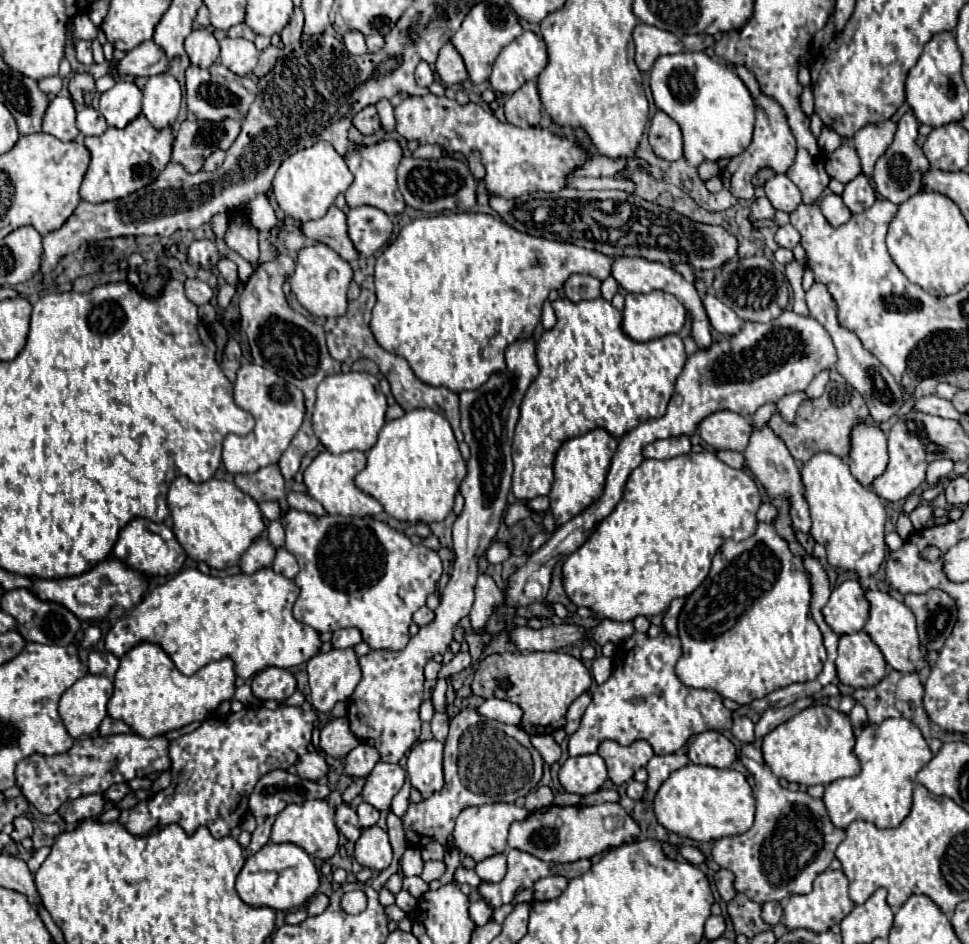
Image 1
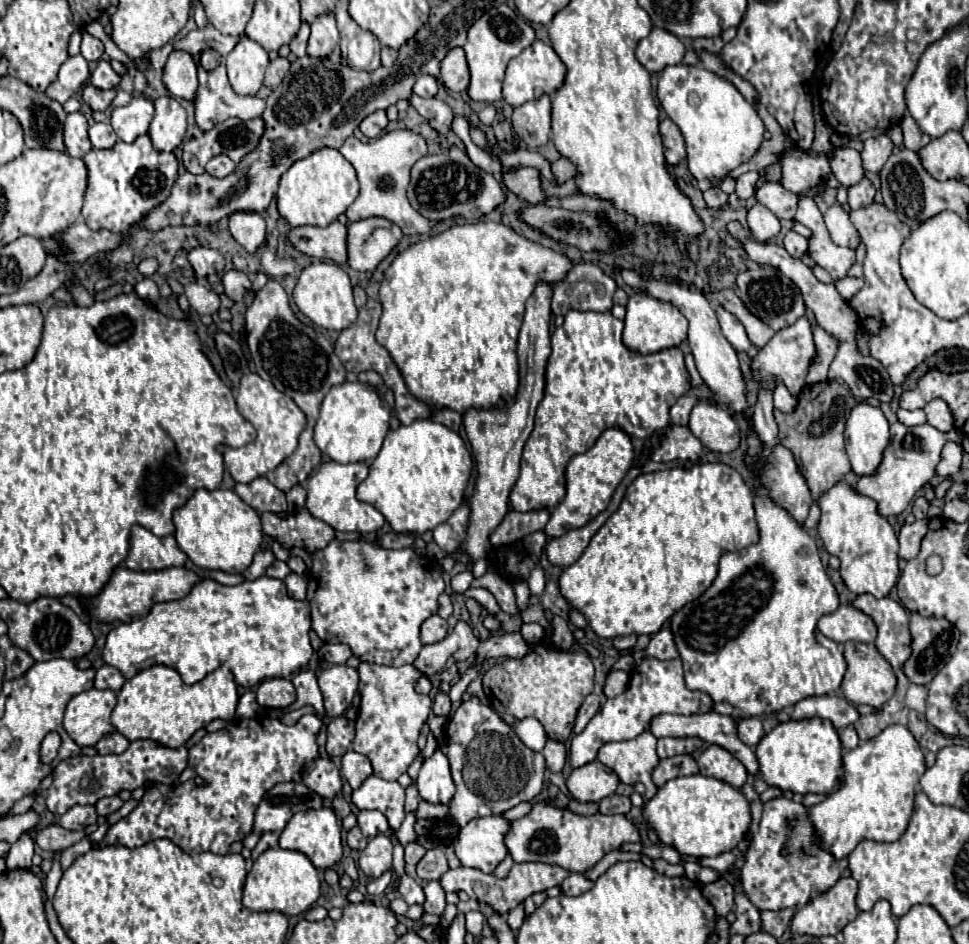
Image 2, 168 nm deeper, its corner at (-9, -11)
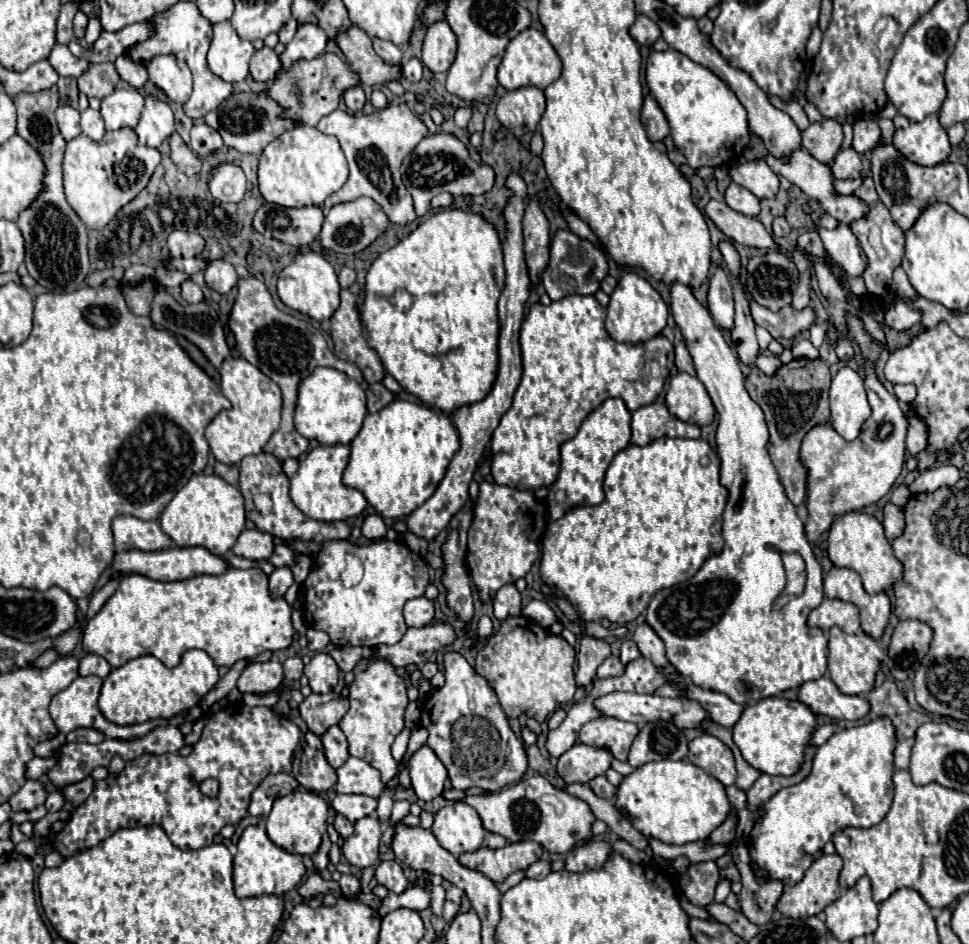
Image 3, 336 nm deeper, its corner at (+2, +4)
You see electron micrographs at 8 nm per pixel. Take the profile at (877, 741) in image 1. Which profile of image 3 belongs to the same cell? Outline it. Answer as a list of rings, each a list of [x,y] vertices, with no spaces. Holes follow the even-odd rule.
[[[884,717],[834,733],[816,749],[810,775],[792,787],[780,789],[762,805],[764,815],[754,821],[746,843],[750,867],[758,867],[768,879],[796,885],[814,863],[806,861],[806,853],[814,857],[820,855],[820,849],[838,829],[872,827],[880,823],[894,797],[894,747],[896,737]]]

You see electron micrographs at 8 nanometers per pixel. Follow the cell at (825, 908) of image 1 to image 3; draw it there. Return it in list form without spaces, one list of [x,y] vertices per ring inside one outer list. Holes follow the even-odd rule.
[[[838,853],[822,855],[820,859],[816,859],[800,883],[784,889],[776,905],[778,911],[786,917],[810,917],[810,915],[818,915],[820,911],[824,911],[826,905],[830,905],[832,901],[840,897],[840,885],[838,885],[840,869],[842,869],[842,857]]]

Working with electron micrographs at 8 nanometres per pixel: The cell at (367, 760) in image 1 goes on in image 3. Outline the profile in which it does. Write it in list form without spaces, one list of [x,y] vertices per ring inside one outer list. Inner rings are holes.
[[[332,725],[322,735],[322,743],[324,743],[324,755],[326,755],[328,763],[334,769],[338,769],[348,759],[348,741],[346,741],[342,729],[338,725]]]

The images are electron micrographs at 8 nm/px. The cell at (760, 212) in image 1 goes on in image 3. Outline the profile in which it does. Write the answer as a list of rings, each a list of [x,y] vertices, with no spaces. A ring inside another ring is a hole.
[[[736,183],[728,185],[726,203],[728,203],[728,207],[732,207],[734,211],[738,211],[742,215],[758,217],[758,213],[760,213],[760,199]]]

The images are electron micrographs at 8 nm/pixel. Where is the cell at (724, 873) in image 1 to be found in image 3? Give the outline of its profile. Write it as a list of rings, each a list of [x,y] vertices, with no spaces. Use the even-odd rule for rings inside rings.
[[[704,861],[690,865],[688,871],[680,877],[678,885],[694,905],[704,907],[714,901],[714,889],[718,881],[720,881],[718,865],[714,861]]]

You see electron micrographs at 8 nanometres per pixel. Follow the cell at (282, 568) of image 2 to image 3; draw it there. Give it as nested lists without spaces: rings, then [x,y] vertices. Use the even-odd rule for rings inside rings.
[[[276,545],[274,553],[272,553],[272,557],[270,557],[270,563],[272,563],[274,567],[284,567],[284,565],[290,567],[290,565],[296,563],[296,553],[290,551],[286,545]]]

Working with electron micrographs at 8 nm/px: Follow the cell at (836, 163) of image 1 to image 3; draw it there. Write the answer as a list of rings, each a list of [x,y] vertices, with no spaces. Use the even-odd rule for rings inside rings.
[[[822,119],[802,131],[802,147],[818,161],[830,163],[840,151],[842,125],[836,119]]]

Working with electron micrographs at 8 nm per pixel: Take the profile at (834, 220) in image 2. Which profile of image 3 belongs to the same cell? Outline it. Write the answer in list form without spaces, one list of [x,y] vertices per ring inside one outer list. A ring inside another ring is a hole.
[[[840,223],[834,231],[820,229],[822,243],[828,255],[846,271],[848,277],[860,277],[868,265],[866,253],[860,249],[856,235],[846,223]]]

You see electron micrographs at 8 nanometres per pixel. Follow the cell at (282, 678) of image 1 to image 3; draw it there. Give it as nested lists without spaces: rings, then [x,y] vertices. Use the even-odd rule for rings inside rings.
[[[276,661],[248,663],[238,677],[236,687],[240,689],[240,693],[268,693],[280,685],[282,677],[282,665]]]

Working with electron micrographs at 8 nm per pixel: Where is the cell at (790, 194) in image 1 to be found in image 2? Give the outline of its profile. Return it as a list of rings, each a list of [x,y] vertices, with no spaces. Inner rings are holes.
[[[765,182],[757,190],[757,200],[763,206],[767,206],[777,218],[787,218],[787,220],[795,218],[797,204],[799,204],[799,196],[789,192],[789,190],[785,190],[777,182]]]

